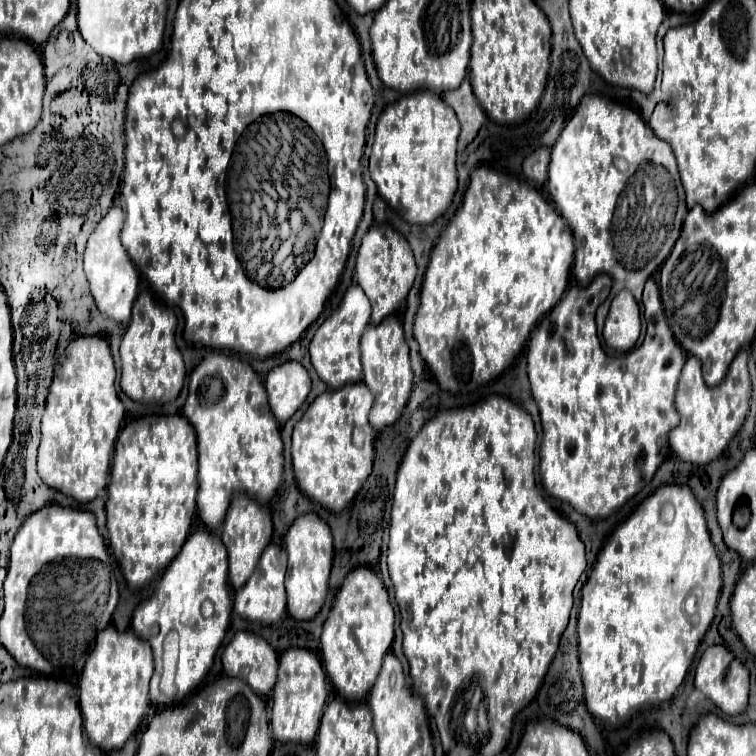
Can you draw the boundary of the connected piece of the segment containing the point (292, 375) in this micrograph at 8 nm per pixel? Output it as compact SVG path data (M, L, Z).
M284 362L268 372L264 386L276 422L284 424L306 400L310 376L300 362Z

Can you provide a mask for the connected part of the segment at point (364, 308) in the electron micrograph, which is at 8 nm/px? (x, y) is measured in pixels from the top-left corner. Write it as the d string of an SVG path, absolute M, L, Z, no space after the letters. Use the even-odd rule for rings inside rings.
M352 284L338 308L332 312L330 318L316 330L310 342L310 356L312 366L318 372L320 380L326 382L330 388L342 388L344 384L360 382L362 380L362 364L360 364L360 338L370 324L370 300L366 298L364 290Z

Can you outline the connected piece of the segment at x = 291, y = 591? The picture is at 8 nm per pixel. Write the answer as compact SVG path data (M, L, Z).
M304 514L294 520L284 542L288 552L288 574L286 574L288 614L294 620L306 622L306 620L312 620L322 610L326 594L328 594L328 578L330 578L332 556L334 556L332 534L328 524L322 518L314 514Z

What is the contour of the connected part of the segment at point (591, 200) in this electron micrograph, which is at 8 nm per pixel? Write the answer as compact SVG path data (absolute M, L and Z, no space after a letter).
M588 94L552 146L548 190L556 210L566 218L574 236L574 274L578 284L588 286L596 274L606 272L618 288L630 290L640 302L644 282L670 256L688 212L670 146L650 134L650 126L636 110Z

